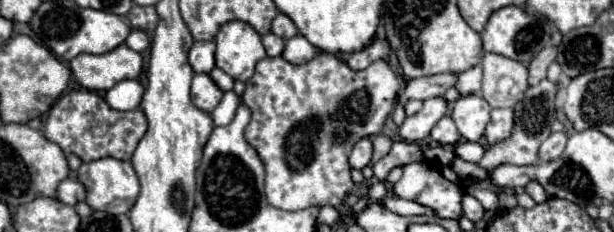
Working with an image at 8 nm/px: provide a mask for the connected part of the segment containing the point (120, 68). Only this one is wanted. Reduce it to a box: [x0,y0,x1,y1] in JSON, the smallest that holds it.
[70,45,142,91]

